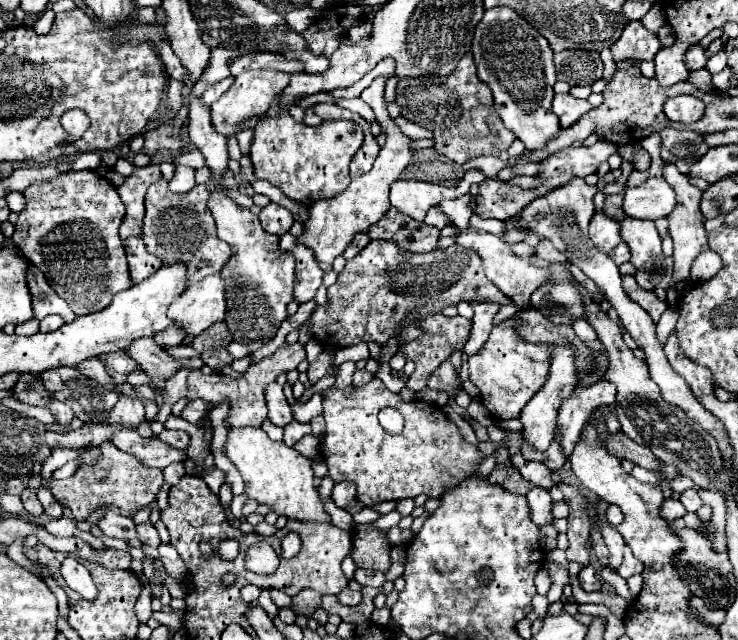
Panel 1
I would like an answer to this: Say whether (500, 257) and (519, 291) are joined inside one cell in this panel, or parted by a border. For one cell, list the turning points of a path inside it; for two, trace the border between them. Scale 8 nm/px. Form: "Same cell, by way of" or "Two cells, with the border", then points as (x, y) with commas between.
Same cell, by way of (518, 271)

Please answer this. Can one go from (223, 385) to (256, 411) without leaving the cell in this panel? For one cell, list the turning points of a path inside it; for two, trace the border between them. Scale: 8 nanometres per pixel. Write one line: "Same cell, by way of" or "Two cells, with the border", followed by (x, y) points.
Same cell, by way of (241, 399)

